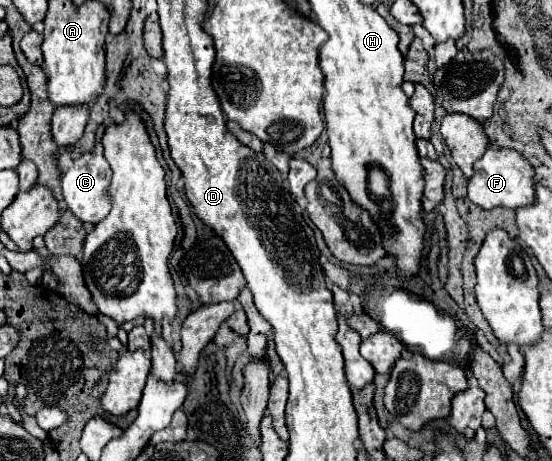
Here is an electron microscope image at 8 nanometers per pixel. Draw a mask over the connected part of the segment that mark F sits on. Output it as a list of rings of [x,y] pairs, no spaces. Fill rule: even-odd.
[[[487,147],[485,155],[475,163],[475,173],[469,179],[467,191],[469,191],[469,201],[479,205],[481,209],[493,209],[493,207],[517,209],[529,205],[535,199],[533,167],[513,149]]]

